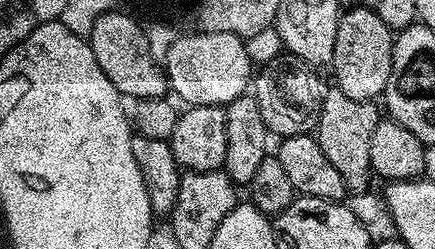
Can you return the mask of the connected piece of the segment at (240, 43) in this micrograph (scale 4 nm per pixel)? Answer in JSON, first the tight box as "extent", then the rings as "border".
{"extent":[163,31,255,106],"border":[[[196,31],[184,34],[164,49],[163,67],[172,95],[186,100],[184,103],[189,106],[228,106],[235,98],[250,91],[255,76],[255,65],[249,56],[246,41],[226,32]]]}

